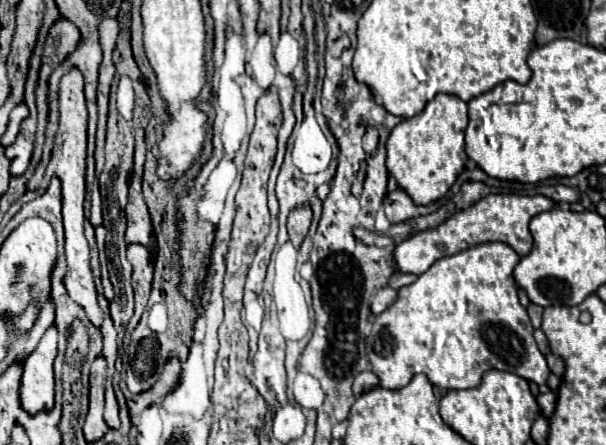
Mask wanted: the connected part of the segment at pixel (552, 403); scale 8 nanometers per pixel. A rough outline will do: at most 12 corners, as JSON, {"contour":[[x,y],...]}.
{"contour":[[556,391],[537,397],[542,415],[550,419],[556,409]]}

